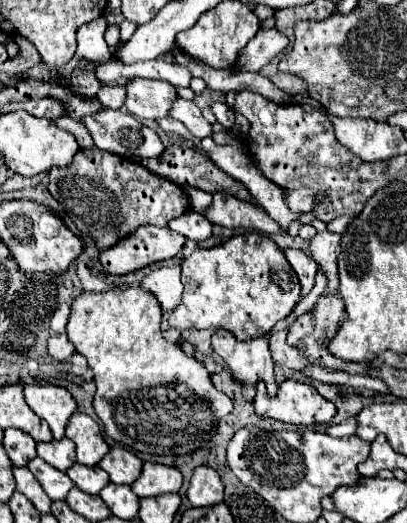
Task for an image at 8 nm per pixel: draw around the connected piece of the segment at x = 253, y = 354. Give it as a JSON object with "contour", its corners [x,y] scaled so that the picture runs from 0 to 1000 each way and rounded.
{"contour":[[[528,629],[518,656],[523,656],[528,675],[563,698],[563,706],[572,709],[582,728],[617,732],[617,736],[627,736],[631,728],[651,728],[661,755],[671,755],[681,748],[681,728],[676,728],[676,717],[671,717],[671,686],[666,686],[666,675],[661,675],[661,648],[656,644],[661,641],[641,641],[641,644],[612,648],[612,652],[582,652],[572,644],[572,637],[563,637],[553,629]]]}

